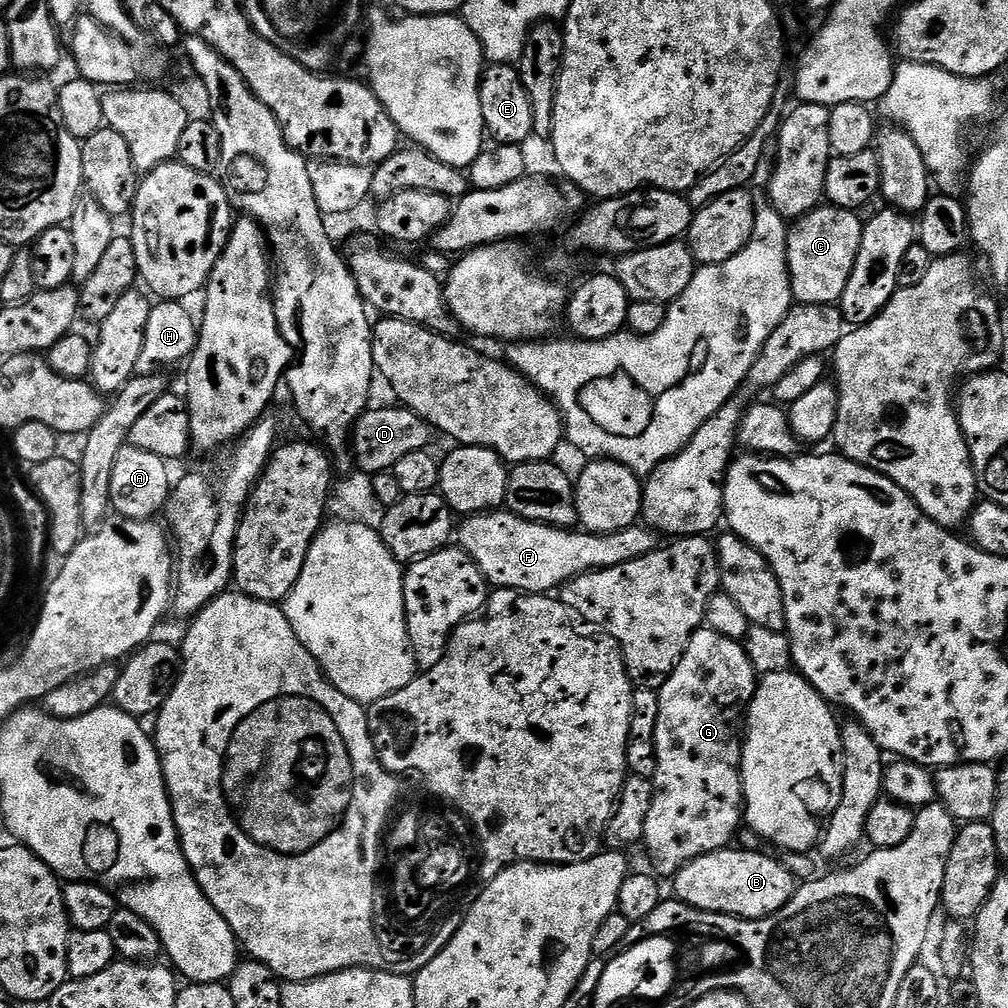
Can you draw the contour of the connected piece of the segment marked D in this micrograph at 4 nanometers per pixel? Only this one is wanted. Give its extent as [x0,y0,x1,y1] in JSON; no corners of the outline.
[350,406,433,473]

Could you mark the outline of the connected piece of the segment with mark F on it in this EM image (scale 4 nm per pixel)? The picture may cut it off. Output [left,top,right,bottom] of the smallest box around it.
[458,510,658,594]

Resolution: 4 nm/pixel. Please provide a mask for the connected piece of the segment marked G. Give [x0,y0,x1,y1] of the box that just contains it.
[642,626,758,877]

